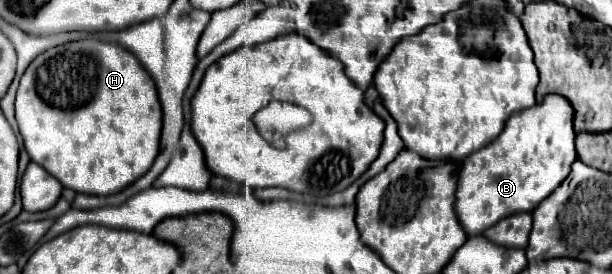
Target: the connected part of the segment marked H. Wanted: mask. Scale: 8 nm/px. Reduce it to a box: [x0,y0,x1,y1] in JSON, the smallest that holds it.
[16,38,162,196]

